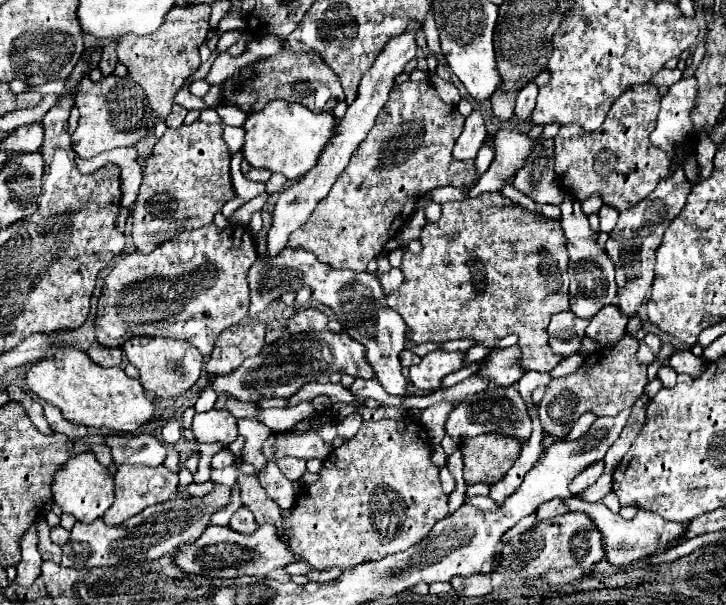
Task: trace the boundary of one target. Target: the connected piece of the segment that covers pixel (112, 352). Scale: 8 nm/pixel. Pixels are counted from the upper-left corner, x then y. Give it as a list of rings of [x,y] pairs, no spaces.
[[[90,347],[88,357],[92,357],[92,361],[102,365],[102,367],[116,367],[122,361],[122,349],[118,349],[118,347],[114,347],[114,349]]]

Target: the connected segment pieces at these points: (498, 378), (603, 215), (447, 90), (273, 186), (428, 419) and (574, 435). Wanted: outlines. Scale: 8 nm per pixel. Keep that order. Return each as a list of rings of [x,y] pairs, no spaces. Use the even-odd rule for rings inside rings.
[[[518,345],[492,351],[478,375],[488,377],[494,385],[512,385],[526,373],[520,367],[520,357],[522,357],[522,351]]]
[[[604,205],[602,209],[600,209],[600,231],[606,231],[606,233],[610,233],[612,231],[612,227],[616,225],[616,215],[618,215],[618,211],[614,209],[614,207],[610,207],[610,205]]]
[[[432,73],[432,75],[430,75],[430,81],[434,83],[434,87],[436,87],[438,95],[440,95],[440,97],[442,97],[446,103],[456,105],[456,103],[462,99],[462,95],[460,95],[458,87],[456,87],[452,81],[446,81],[446,79],[438,77],[436,73]]]
[[[274,173],[266,183],[266,193],[270,193],[270,195],[278,193],[278,191],[284,189],[284,185],[286,185],[286,177],[280,175],[280,173]]]
[[[436,403],[436,405],[428,407],[428,409],[424,409],[424,413],[422,413],[422,425],[428,431],[428,437],[430,437],[432,445],[438,445],[444,439],[444,435],[446,435],[444,423],[446,423],[448,411],[452,407],[454,407],[452,403]]]
[[[584,413],[578,421],[576,421],[576,427],[572,427],[572,431],[570,431],[570,435],[568,435],[568,439],[570,441],[574,441],[582,435],[582,433],[586,433],[588,429],[590,429],[590,425],[596,421],[596,417],[592,415],[592,413]]]

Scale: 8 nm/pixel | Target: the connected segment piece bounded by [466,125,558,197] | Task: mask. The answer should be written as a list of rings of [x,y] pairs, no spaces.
[[[558,125],[544,127],[542,135],[536,139],[530,139],[526,133],[520,133],[516,129],[500,129],[494,135],[496,157],[488,167],[488,171],[480,177],[480,183],[472,187],[466,197],[478,197],[482,193],[502,191],[502,187],[506,183],[512,183],[516,173],[526,165],[532,147],[536,147],[540,141],[556,137],[556,133],[558,133]]]

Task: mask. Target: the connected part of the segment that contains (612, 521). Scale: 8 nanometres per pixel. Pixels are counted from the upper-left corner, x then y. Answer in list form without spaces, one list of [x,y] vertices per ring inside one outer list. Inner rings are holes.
[[[606,495],[602,499],[602,503],[588,503],[580,497],[570,497],[570,499],[552,499],[544,505],[538,507],[538,519],[550,519],[550,517],[556,517],[556,515],[564,515],[568,511],[580,511],[580,513],[586,513],[592,523],[596,525],[596,529],[602,533],[602,545],[604,545],[604,553],[606,553],[606,559],[608,563],[616,565],[616,567],[622,567],[622,565],[630,565],[634,561],[640,561],[640,559],[646,559],[654,553],[660,553],[672,545],[676,545],[676,541],[686,533],[688,525],[690,523],[676,523],[676,521],[664,521],[660,519],[658,515],[652,515],[650,511],[640,511],[632,521],[626,521],[622,519],[620,515],[614,515],[620,511],[620,503],[616,499],[616,495]]]

